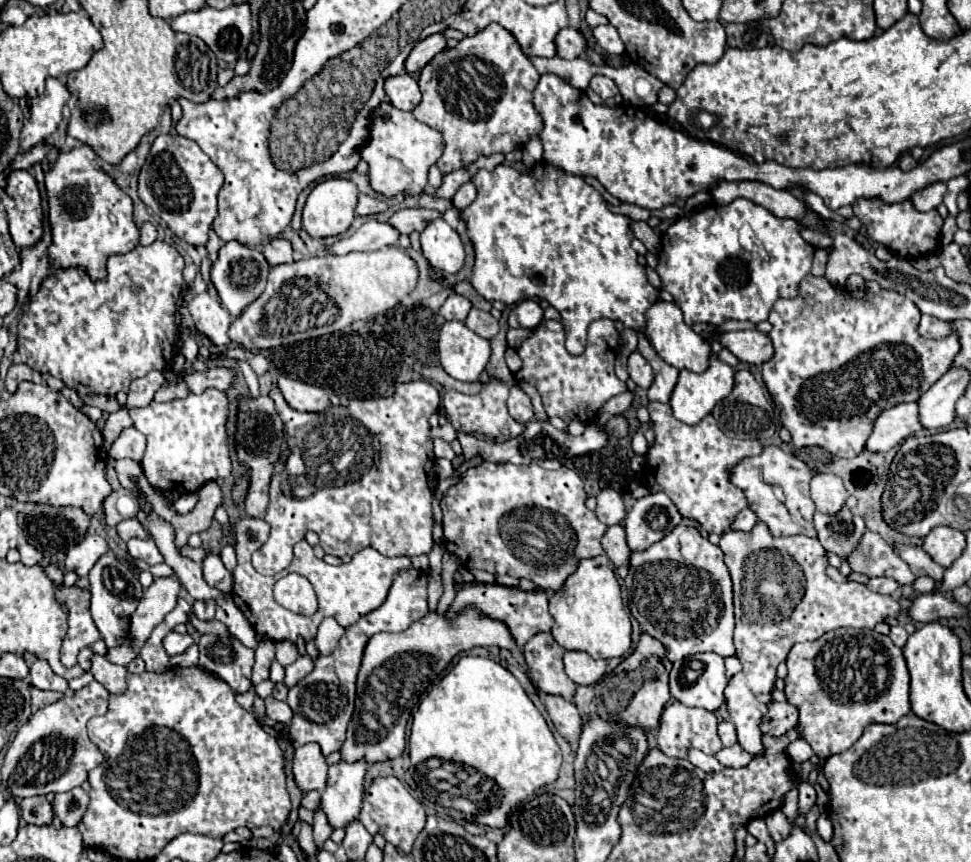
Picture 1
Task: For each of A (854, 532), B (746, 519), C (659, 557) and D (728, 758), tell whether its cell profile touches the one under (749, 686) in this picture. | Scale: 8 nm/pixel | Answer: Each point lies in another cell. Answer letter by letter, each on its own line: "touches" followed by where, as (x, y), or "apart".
A: touches (820, 543)
B: touches (745, 531)
C: touches (733, 597)
D: touches (744, 748)

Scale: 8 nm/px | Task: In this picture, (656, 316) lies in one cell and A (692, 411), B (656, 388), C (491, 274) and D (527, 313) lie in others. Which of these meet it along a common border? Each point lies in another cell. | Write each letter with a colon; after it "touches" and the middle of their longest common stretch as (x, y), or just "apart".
A: touches (695, 371)
B: touches (657, 353)
C: touches (645, 313)
D: apart

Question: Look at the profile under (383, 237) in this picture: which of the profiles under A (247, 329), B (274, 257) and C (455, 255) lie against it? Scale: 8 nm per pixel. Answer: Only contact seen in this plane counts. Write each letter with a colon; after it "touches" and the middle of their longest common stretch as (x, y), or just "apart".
A: touches (362, 251)
B: apart
C: apart

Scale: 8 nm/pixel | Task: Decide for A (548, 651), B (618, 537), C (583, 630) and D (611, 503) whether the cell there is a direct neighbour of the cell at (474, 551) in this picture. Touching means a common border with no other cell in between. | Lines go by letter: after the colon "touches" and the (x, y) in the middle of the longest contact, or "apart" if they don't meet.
A: apart
B: touches (601, 541)
C: touches (576, 569)
D: touches (600, 519)

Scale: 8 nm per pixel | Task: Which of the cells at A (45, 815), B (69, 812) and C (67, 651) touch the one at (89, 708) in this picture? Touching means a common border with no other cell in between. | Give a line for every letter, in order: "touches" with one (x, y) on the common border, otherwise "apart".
A: touches (31, 796)
B: touches (68, 790)
C: apart

